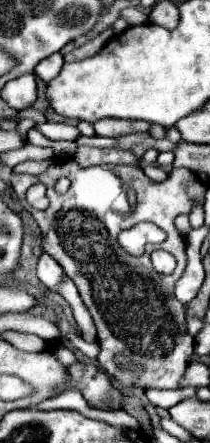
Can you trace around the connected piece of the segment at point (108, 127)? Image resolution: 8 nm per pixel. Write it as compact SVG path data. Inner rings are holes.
M104 118L96 122L96 134L98 136L110 136L110 138L118 138L118 136L126 136L126 134L136 134L136 132L148 132L150 124L142 122L142 120L114 120L114 118Z

